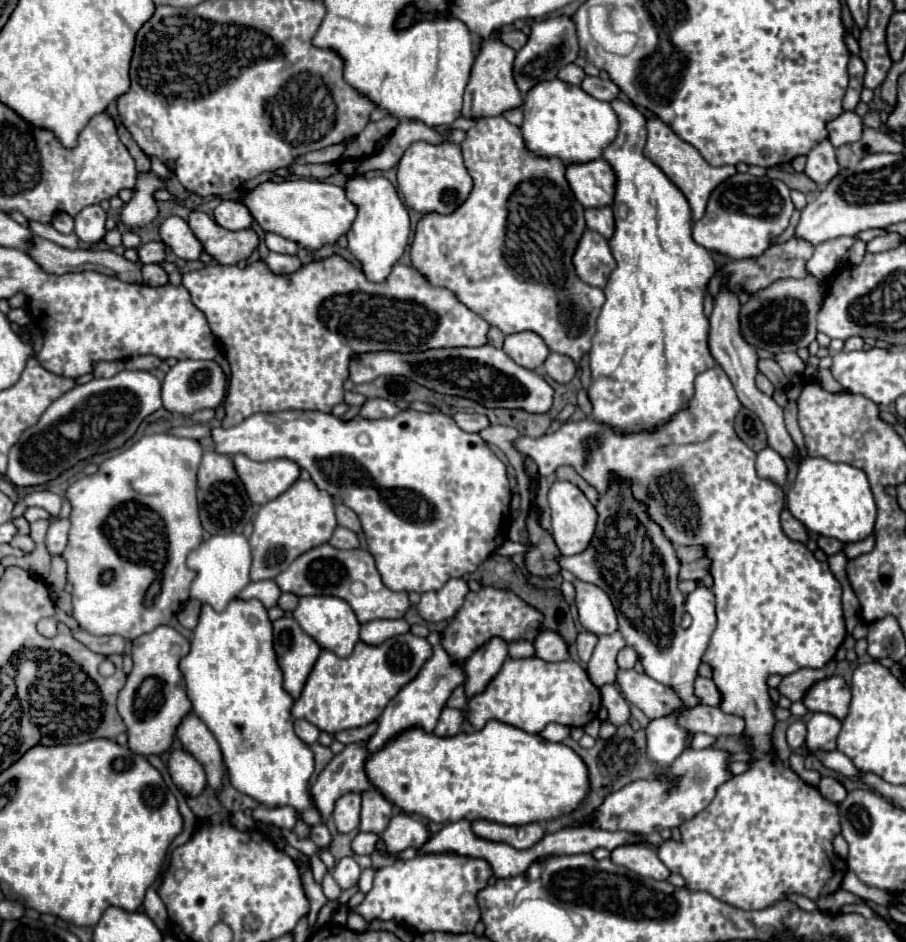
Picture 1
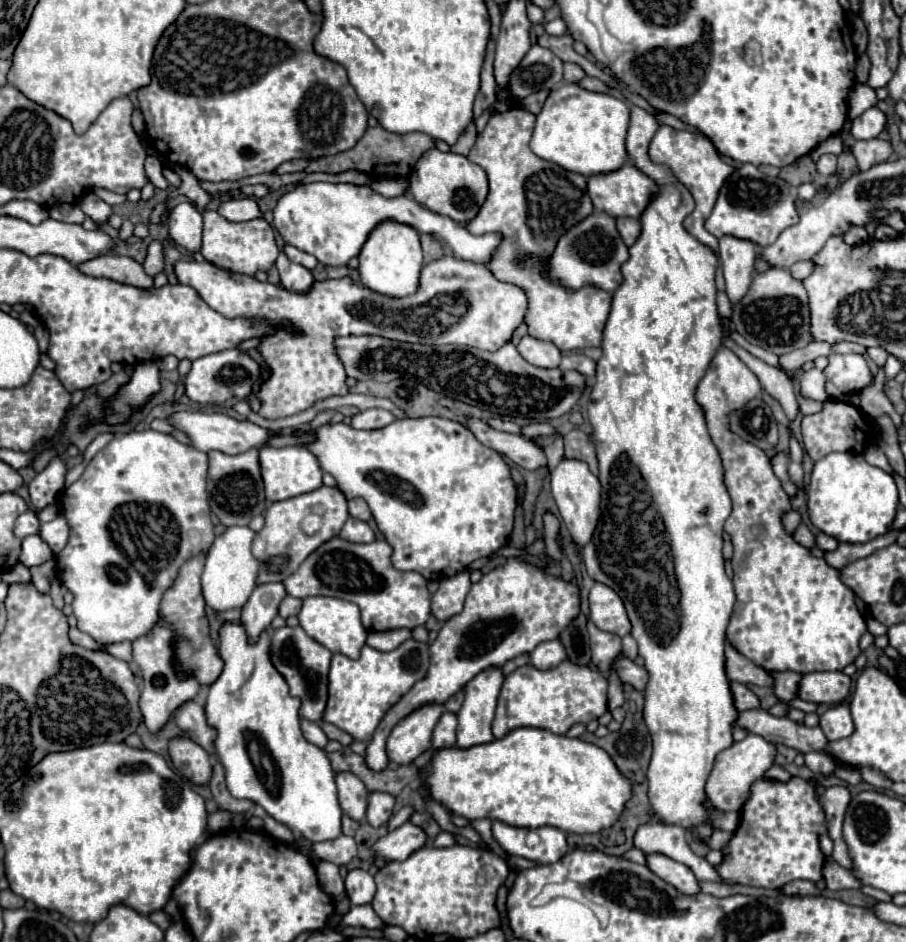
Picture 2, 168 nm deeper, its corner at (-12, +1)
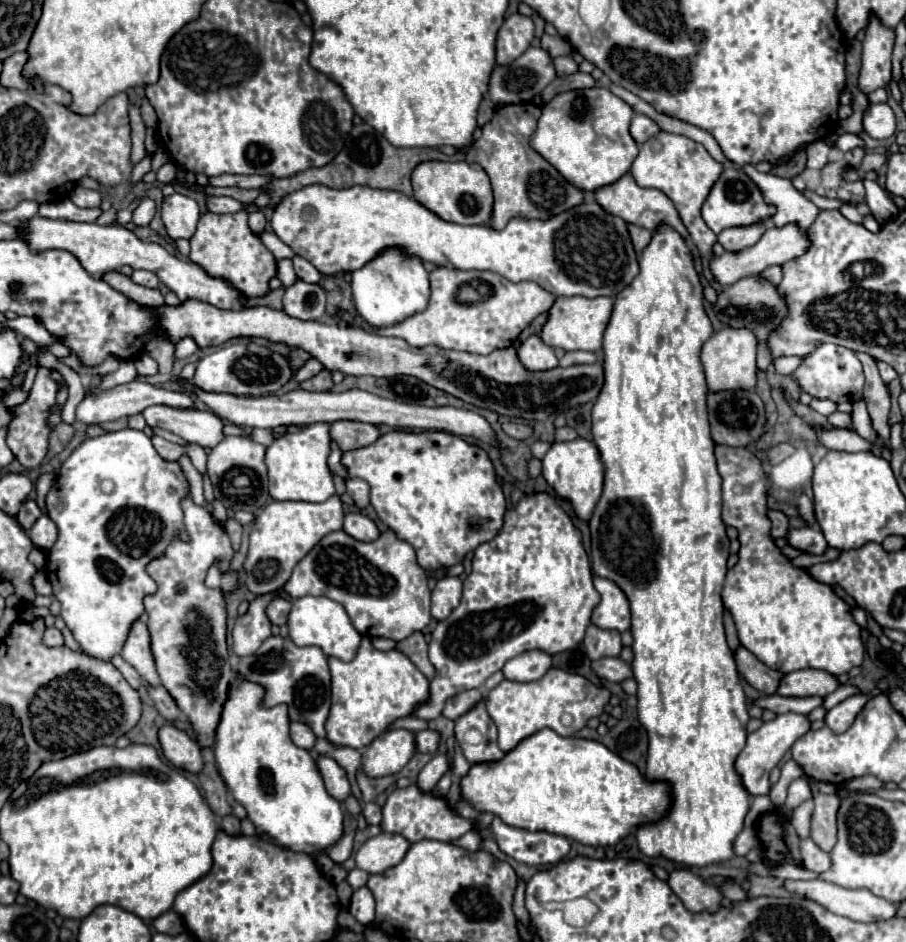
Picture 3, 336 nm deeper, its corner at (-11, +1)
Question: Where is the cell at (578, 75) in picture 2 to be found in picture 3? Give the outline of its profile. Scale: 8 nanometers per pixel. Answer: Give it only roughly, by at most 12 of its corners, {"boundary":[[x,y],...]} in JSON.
{"boundary":[[569,56],[553,58],[557,76],[575,74],[577,62]]}

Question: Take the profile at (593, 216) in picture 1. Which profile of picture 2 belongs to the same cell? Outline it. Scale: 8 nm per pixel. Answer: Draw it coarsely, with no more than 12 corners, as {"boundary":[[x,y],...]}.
{"boundary":[[616,218],[616,228],[626,246],[640,234],[638,218]]}

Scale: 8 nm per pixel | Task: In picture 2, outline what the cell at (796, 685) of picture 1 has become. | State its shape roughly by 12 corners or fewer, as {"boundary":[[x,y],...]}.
{"boundary":[[774,672],[774,692],[782,702],[798,696],[800,672]]}

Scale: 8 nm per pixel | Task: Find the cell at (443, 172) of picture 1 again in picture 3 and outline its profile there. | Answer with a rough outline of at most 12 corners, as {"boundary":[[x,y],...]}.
{"boundary":[[423,162],[415,200],[455,224],[489,224],[493,192],[469,162]]}

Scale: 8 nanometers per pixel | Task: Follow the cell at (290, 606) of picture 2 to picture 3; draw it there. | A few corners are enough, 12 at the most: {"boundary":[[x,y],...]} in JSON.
{"boundary":[[275,598],[265,608],[271,624],[287,622],[291,602]]}

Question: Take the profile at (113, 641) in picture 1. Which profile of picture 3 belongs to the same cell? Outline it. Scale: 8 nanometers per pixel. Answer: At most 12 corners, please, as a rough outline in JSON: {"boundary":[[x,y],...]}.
{"boundary":[[55,626],[43,634],[45,646],[61,646],[61,632]]}

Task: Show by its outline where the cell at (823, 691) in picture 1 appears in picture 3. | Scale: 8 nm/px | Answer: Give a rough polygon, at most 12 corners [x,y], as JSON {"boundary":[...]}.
{"boundary":[[797,670],[779,682],[779,696],[827,696],[839,686],[825,670]]}

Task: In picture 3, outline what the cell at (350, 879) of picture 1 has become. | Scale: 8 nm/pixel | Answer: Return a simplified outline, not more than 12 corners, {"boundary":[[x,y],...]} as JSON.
{"boundary":[[369,888],[353,892],[349,912],[363,926],[375,922]]}

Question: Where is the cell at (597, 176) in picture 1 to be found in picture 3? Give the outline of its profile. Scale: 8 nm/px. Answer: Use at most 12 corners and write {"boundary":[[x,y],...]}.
{"boundary":[[631,174],[599,188],[609,214],[655,232],[667,224],[689,238],[661,190],[637,186]]}

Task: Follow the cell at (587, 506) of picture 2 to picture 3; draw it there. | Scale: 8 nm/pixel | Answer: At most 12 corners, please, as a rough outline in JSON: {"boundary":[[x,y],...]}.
{"boundary":[[587,438],[553,442],[543,476],[589,520],[605,466]]}

